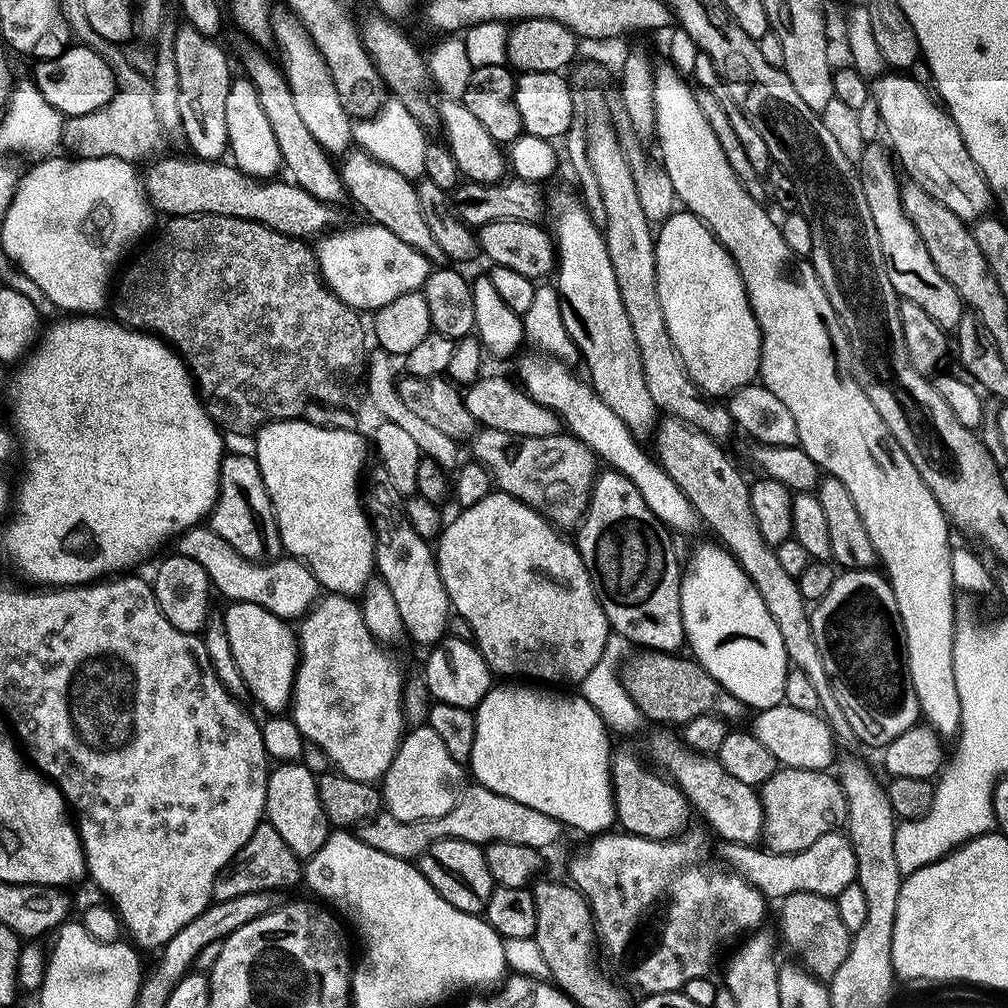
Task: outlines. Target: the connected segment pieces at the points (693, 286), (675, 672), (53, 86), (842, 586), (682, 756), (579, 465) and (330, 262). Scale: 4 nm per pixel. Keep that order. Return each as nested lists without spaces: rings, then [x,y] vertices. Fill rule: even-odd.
[[[676,210],[665,220],[668,221],[655,233],[654,245],[658,302],[662,302],[666,330],[670,330],[670,338],[688,372],[705,392],[731,394],[742,385],[753,383],[760,370],[760,327],[748,305],[740,271],[732,261],[732,255],[716,241],[712,231],[693,212]]]
[[[640,650],[624,660],[619,671],[621,684],[632,696],[641,717],[645,721],[654,720],[658,726],[682,726],[690,722],[690,718],[698,718],[702,714],[717,716],[729,722],[747,721],[750,716],[748,705],[730,694],[730,690],[726,690],[718,678],[711,676],[699,660],[685,656]]]
[[[69,46],[57,60],[41,60],[35,67],[34,82],[42,98],[46,98],[46,102],[50,102],[50,106],[57,108],[65,118],[90,114],[106,106],[106,102],[112,97],[114,91],[112,69],[93,48]]]
[[[849,568],[836,574],[830,590],[822,599],[815,601],[810,615],[814,642],[818,642],[818,654],[822,654],[822,666],[826,666],[834,696],[842,706],[851,729],[861,745],[869,744],[880,750],[898,738],[898,734],[906,734],[906,730],[917,727],[921,714],[908,673],[904,654],[904,627],[898,614],[894,590],[888,585],[887,576],[879,571],[871,572],[870,568]]]
[[[656,730],[648,740],[651,763],[663,770],[672,783],[678,785],[687,798],[691,811],[696,812],[729,844],[755,845],[764,831],[764,811],[759,791],[746,782],[738,782],[734,774],[726,774],[719,759],[703,752],[694,752],[684,745],[683,739],[672,730]]]
[[[481,427],[471,437],[471,459],[483,464],[497,489],[542,513],[557,529],[575,529],[584,518],[588,497],[598,475],[598,457],[571,434],[526,437]]]
[[[363,223],[357,228],[329,231],[315,241],[316,266],[329,290],[352,308],[377,310],[399,295],[423,289],[430,271],[428,257],[406,246],[398,234],[390,234],[381,224]]]

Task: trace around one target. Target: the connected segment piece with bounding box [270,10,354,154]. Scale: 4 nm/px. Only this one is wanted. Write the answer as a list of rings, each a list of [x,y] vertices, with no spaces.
[[[287,10],[273,11],[270,16],[270,40],[276,43],[280,51],[278,65],[284,73],[286,82],[290,86],[290,94],[294,98],[294,106],[298,110],[302,122],[314,138],[330,154],[344,154],[353,147],[351,128],[353,117],[349,116],[342,102],[339,101],[338,90],[332,81],[332,72],[324,56],[316,48],[316,43],[308,37],[308,31],[300,25],[299,20]]]

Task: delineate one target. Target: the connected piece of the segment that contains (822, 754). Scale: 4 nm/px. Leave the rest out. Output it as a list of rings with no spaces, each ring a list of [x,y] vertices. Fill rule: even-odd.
[[[781,702],[759,709],[751,717],[750,731],[758,738],[758,742],[762,742],[762,746],[766,746],[766,750],[770,750],[770,754],[774,754],[777,765],[784,768],[822,772],[832,760],[834,741],[831,726],[819,711],[797,710],[794,706]]]

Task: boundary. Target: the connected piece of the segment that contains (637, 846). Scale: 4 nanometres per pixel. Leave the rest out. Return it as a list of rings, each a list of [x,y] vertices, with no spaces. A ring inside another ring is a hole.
[[[612,830],[607,834],[600,834],[595,838],[589,839],[592,841],[568,864],[569,877],[567,876],[567,879],[580,891],[580,895],[588,901],[588,905],[592,911],[592,920],[596,923],[596,939],[599,947],[602,949],[603,955],[605,952],[612,959],[613,966],[620,971],[621,977],[619,976],[619,979],[625,985],[633,984],[634,987],[641,988],[641,993],[644,994],[654,992],[679,992],[683,990],[686,982],[690,982],[690,978],[706,976],[713,971],[711,968],[712,963],[716,960],[716,955],[731,940],[737,939],[736,941],[739,941],[745,934],[751,933],[753,930],[761,927],[760,919],[764,916],[766,898],[754,885],[747,884],[737,872],[731,870],[723,870],[724,872],[722,872],[718,868],[707,869],[704,859],[708,856],[708,844],[704,841],[702,833],[692,831],[685,831],[683,834],[670,840],[647,840],[641,836],[629,836],[623,831]]]

